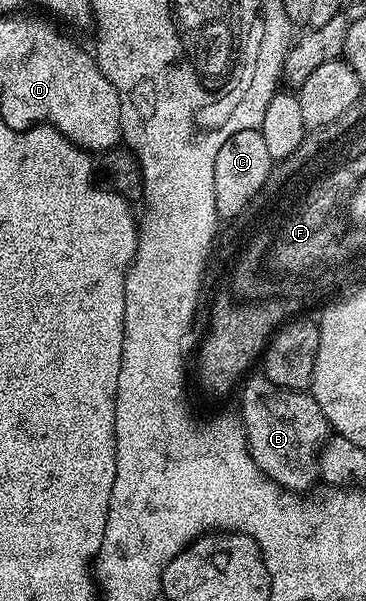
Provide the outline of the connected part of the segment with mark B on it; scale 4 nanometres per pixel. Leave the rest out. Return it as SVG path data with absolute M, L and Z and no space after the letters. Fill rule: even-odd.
M263 373L249 374L243 380L239 395L238 414L244 424L244 431L248 434L248 448L258 469L262 469L267 479L273 479L285 491L304 493L312 489L312 486L318 483L320 449L330 437L330 428L322 409L318 409L318 401L314 401L314 397L308 391L291 391L274 385L274 381L267 379Z

